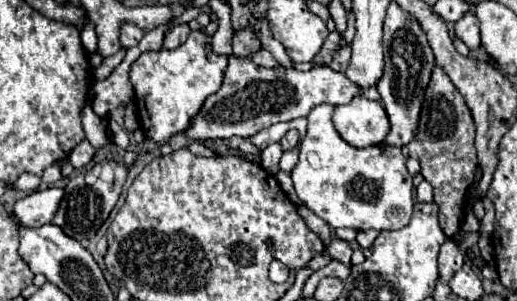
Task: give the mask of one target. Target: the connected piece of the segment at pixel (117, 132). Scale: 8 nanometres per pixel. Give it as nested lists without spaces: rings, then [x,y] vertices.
[[[110,114],[106,116],[106,119],[108,119],[108,129],[111,131],[113,143],[121,148],[127,148],[130,144],[128,133],[112,118]]]

